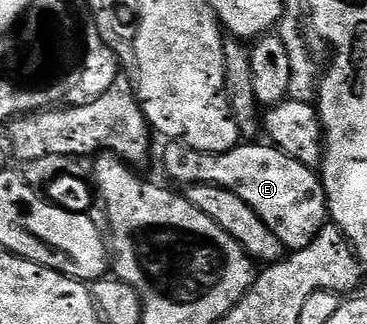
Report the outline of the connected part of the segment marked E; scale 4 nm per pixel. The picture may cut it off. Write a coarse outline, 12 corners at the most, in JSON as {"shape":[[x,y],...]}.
{"shape":[[271,144],[164,148],[183,186],[216,184],[310,246],[329,219],[323,179]]}

